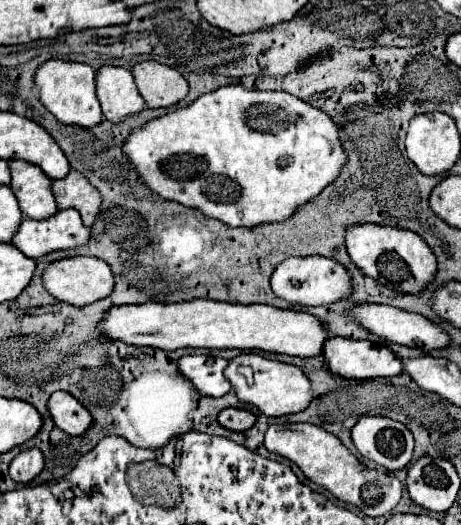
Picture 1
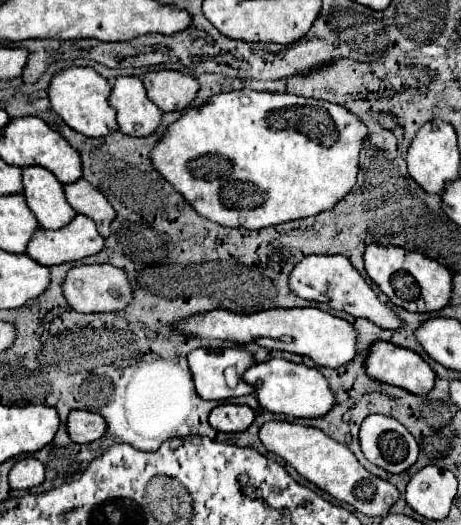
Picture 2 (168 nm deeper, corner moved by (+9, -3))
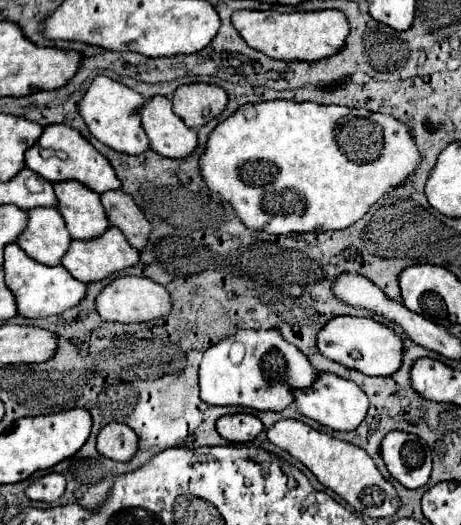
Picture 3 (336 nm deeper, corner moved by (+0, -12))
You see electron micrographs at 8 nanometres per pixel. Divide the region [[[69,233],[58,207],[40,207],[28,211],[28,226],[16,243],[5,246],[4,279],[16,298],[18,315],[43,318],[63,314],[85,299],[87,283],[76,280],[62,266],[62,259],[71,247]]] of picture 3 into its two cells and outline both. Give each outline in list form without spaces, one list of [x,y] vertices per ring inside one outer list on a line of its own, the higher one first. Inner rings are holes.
[[[40,207],[28,211],[28,226],[16,244],[32,260],[47,266],[62,265],[62,259],[71,247],[69,233],[58,207]]]
[[[16,243],[5,246],[4,279],[16,298],[18,315],[24,318],[43,318],[63,314],[85,299],[87,283],[76,280],[62,265],[47,266],[32,260]]]

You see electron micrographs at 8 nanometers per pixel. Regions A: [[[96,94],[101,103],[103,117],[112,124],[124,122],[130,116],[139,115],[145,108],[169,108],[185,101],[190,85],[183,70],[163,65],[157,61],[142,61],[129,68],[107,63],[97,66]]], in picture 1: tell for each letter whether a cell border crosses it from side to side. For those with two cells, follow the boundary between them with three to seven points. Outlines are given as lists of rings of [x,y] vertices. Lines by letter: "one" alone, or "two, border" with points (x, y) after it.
A: two, border (131, 67), (131, 73), (138, 93), (145, 100), (145, 104), (148, 107)

